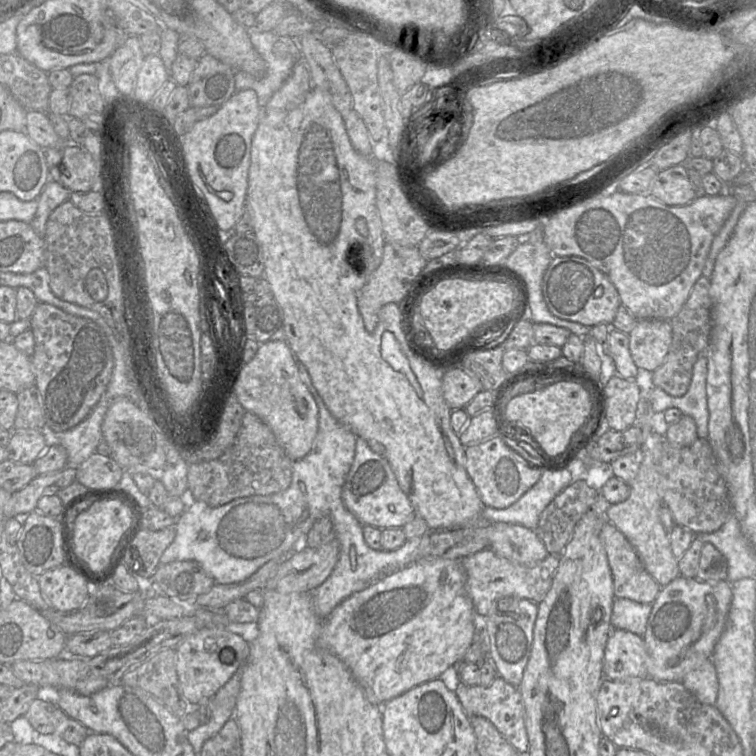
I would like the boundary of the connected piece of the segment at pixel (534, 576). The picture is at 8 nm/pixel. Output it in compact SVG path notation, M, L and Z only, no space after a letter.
M483 549L461 560L466 574L466 591L472 600L478 618L492 615L496 612L497 603L502 598L525 598L539 604L547 595L552 586L554 575L560 563L560 555L549 554L544 560L534 566L525 566L498 556L491 549Z

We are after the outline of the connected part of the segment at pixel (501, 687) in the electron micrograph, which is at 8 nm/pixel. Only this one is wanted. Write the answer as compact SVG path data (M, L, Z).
M497 676L487 687L468 686L459 682L455 694L468 717L480 716L489 720L520 755L526 755L529 739L525 725L525 707L517 687Z

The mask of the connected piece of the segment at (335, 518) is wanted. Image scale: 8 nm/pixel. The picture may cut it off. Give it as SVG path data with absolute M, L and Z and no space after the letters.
M298 362L298 370L318 407L318 432L310 452L293 462L290 486L276 494L238 498L219 507L211 507L196 500L178 517L174 527L175 539L162 554L160 564L195 561L215 584L240 583L268 561L287 552L295 552L304 545L315 521L329 517L335 538L340 544L339 557L328 578L311 592L314 612L324 620L350 595L415 562L422 537L406 539L402 546L392 551L374 550L366 544L363 525L346 509L341 499L342 486L354 460L357 436L327 409L302 362Z

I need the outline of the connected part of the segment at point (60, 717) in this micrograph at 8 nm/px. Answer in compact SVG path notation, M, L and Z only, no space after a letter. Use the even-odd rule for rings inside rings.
M35 699L24 717L41 734L54 734L57 727L70 717L58 706L48 701Z

